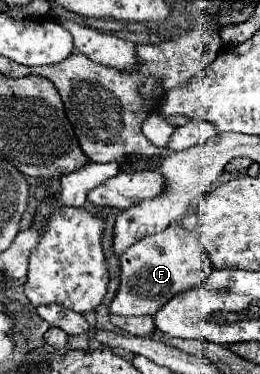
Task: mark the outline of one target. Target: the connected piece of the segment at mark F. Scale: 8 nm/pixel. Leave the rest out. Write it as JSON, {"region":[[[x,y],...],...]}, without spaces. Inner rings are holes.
{"region":[[[179,223],[169,225],[157,235],[143,237],[131,245],[121,257],[121,287],[111,303],[113,315],[141,317],[155,315],[171,297],[201,287],[211,275],[211,263],[205,251],[199,251],[199,241]]]}

